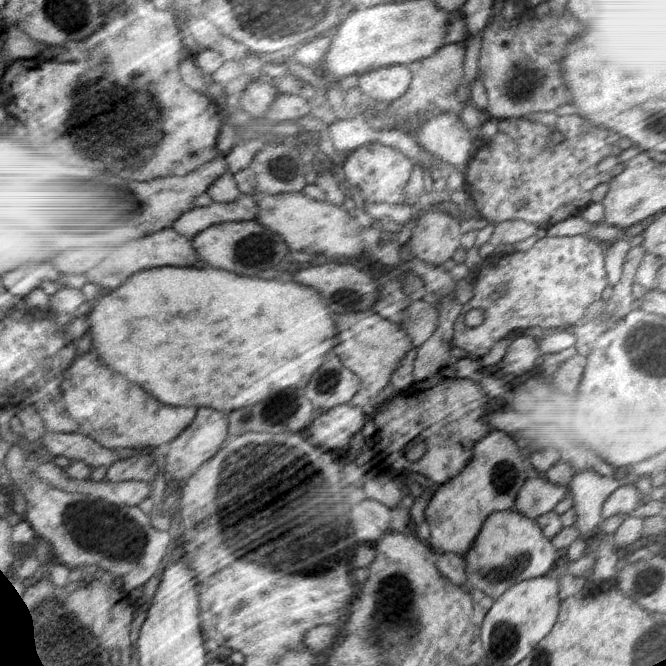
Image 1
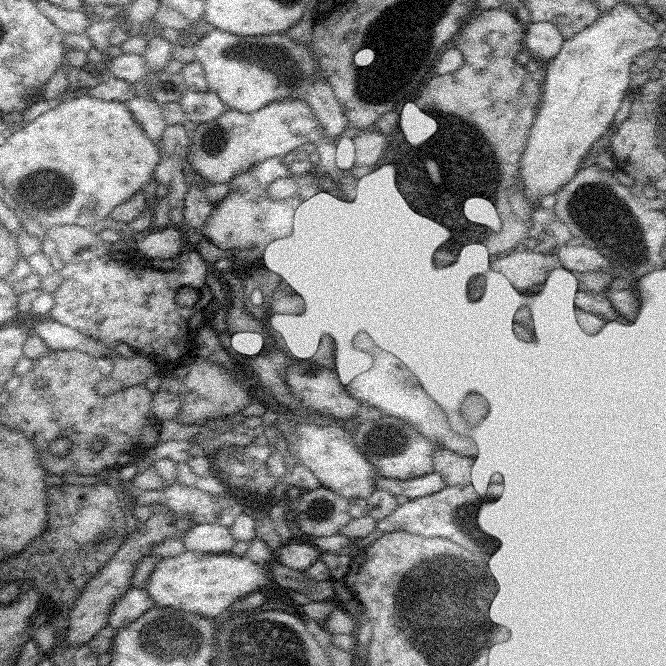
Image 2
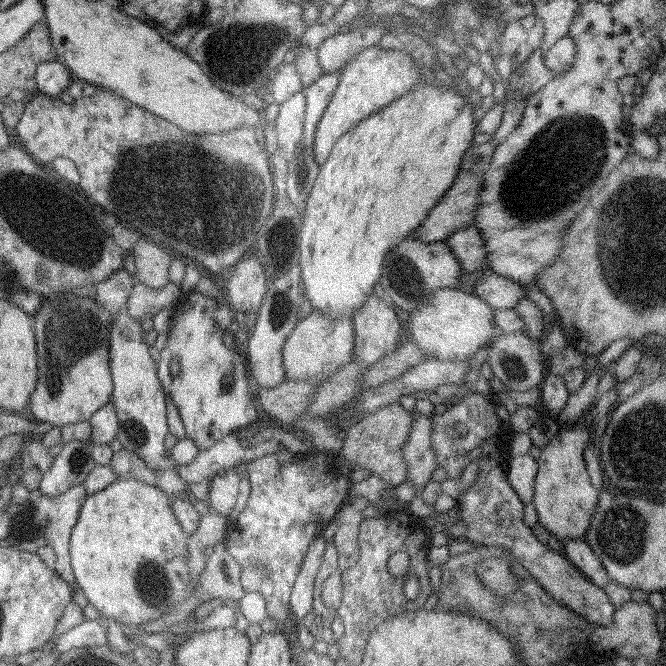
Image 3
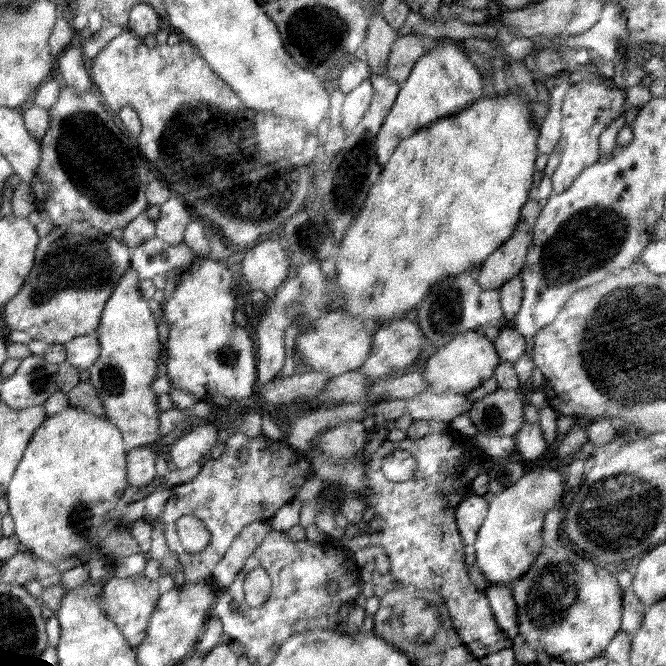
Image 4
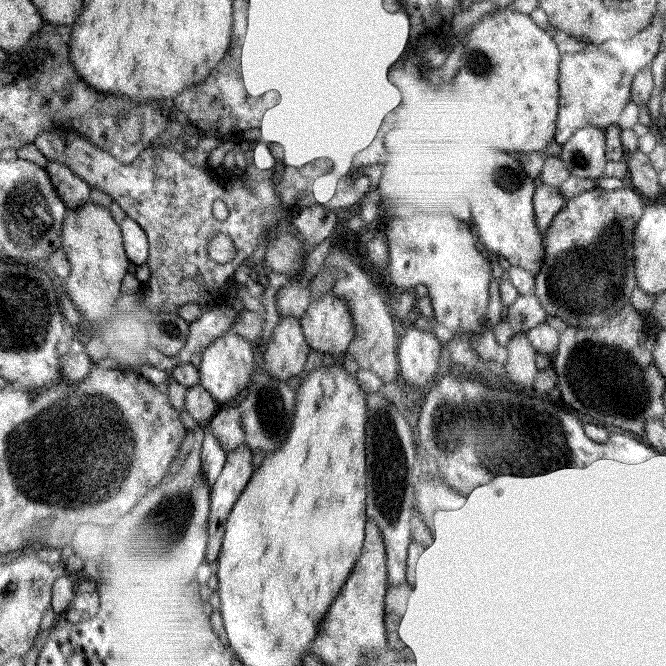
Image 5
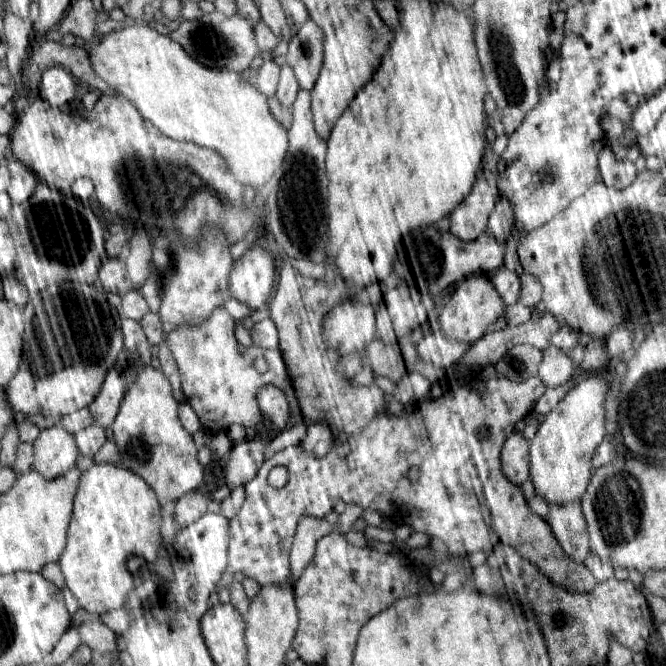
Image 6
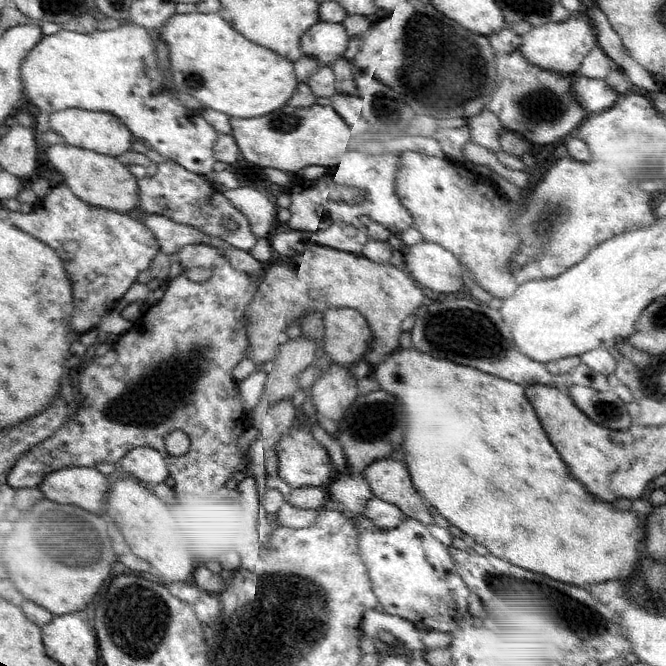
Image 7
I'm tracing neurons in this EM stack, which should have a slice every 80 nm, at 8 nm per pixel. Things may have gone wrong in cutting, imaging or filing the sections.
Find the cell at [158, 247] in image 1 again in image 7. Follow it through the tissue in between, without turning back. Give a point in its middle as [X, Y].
[388, 481]

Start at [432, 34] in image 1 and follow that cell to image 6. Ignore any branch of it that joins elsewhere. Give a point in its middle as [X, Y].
[561, 454]

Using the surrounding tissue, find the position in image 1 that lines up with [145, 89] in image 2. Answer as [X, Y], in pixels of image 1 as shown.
[590, 493]

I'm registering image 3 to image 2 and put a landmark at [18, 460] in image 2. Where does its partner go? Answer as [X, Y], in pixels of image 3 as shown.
[402, 646]

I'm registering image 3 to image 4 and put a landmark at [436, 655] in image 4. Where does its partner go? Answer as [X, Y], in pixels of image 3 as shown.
[522, 604]

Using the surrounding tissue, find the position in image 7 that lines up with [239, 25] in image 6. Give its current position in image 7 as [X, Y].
[658, 360]

